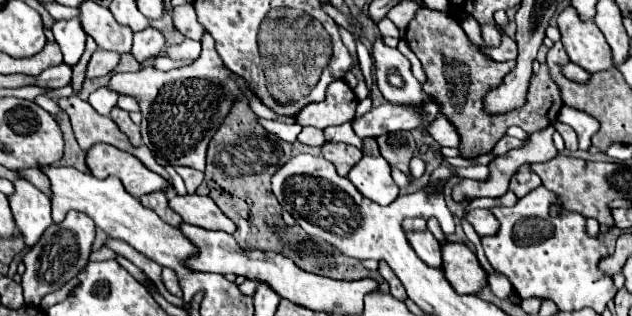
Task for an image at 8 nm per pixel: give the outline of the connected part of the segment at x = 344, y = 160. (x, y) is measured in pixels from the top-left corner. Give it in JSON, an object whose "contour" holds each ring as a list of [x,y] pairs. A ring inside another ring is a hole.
{"contour":[[[325,143],[323,145],[323,157],[331,161],[337,169],[339,175],[347,175],[349,169],[353,167],[353,147],[345,143]]]}

